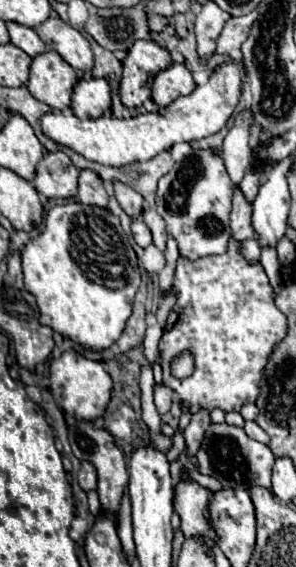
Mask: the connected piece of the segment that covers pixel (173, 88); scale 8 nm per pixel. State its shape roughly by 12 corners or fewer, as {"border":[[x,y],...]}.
{"border":[[171,63],[153,81],[153,101],[167,107],[195,89],[191,71]]}

